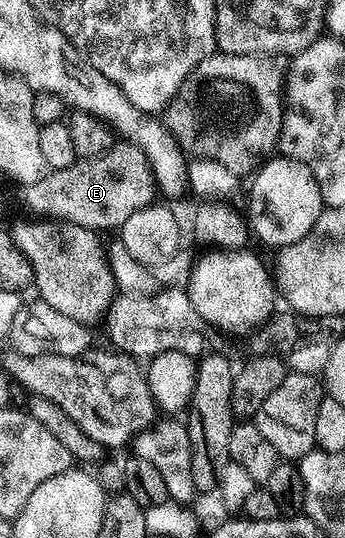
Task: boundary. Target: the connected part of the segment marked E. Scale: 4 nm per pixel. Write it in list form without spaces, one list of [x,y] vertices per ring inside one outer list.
[[[127,143],[115,144],[99,157],[81,158],[72,167],[47,172],[27,193],[30,194],[26,201],[38,212],[35,214],[95,231],[117,230],[128,215],[156,201],[156,186],[149,161],[140,147]]]

